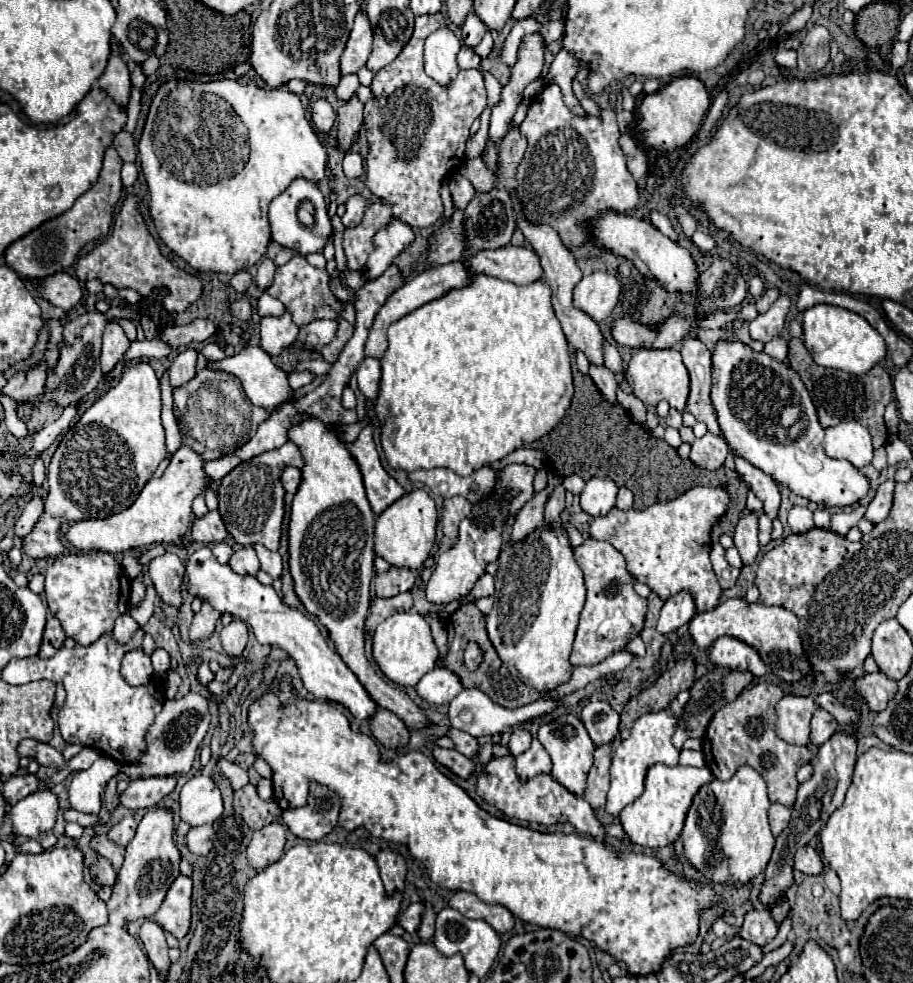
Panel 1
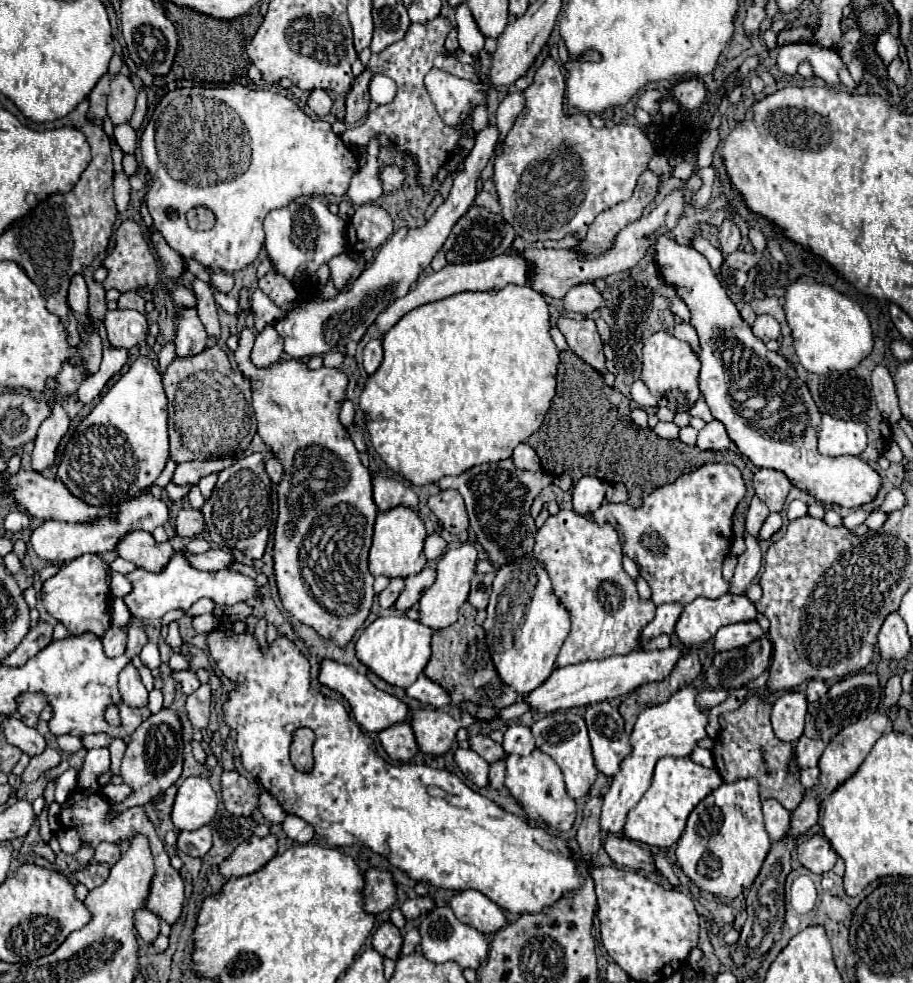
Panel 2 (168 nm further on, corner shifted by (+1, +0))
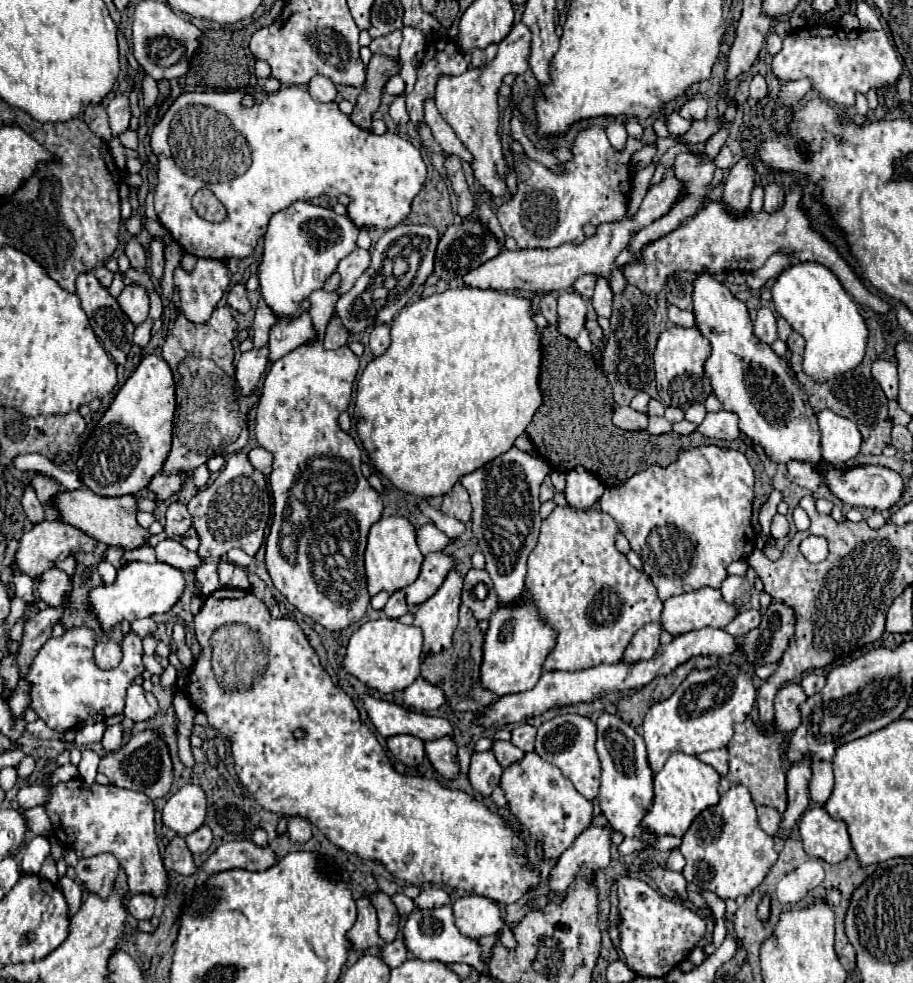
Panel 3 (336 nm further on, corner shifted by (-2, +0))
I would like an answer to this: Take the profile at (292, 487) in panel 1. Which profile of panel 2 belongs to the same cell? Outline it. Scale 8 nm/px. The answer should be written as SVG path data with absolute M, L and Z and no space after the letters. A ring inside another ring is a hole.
M271 459L269 463L265 463L265 469L267 469L267 475L271 477L273 483L279 483L283 479L283 467L281 467L279 459Z

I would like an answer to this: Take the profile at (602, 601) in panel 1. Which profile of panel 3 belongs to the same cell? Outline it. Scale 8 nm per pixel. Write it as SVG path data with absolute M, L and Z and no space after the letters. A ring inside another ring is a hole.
M570 505L554 507L550 517L542 521L538 543L528 555L526 589L532 593L540 619L556 631L556 643L544 661L544 671L580 671L600 663L618 663L632 635L646 623L660 621L662 601L656 595L656 587L644 571L632 567L626 555L616 549L616 533L618 525L608 513L580 511Z

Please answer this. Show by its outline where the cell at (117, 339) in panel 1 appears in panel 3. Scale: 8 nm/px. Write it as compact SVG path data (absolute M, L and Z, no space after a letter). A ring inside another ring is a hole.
M128 285L122 289L118 303L122 307L122 311L132 319L134 325L140 325L146 317L148 317L148 309L150 309L150 299L144 287L140 285Z

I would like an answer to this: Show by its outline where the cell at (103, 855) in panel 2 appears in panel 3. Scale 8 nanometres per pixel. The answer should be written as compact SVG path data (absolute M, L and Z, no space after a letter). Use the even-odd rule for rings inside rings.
M104 853L104 855L80 859L76 865L76 879L86 887L88 893L106 899L114 889L118 869L120 865L116 863L116 857Z

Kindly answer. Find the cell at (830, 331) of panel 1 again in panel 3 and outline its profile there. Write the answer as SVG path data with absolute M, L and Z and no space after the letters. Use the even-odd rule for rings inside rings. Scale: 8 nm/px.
M812 261L786 267L772 287L772 303L774 311L806 339L802 365L810 379L824 383L836 375L852 371L864 359L868 341L866 323L858 313L854 299L844 291L842 283L828 267Z

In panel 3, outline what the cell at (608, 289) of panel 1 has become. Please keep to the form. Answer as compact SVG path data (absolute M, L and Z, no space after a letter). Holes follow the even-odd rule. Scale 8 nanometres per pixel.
M566 291L558 295L558 331L568 337L576 339L580 329L586 321L586 301L582 295L574 291Z

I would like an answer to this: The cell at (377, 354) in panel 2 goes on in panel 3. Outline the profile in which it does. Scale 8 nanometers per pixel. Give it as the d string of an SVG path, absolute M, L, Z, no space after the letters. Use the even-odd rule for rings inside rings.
M376 325L370 333L370 349L374 355L382 355L390 345L390 329L388 325Z

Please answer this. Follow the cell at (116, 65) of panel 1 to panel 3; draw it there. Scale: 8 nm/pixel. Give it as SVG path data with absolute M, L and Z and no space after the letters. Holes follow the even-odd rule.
M114 95L108 101L106 111L108 111L108 119L110 119L112 133L118 137L130 125L130 105L128 105L128 97L126 95Z

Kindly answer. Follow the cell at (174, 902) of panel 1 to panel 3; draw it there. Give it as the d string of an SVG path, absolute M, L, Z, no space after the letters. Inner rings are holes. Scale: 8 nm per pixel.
M50 773L42 779L42 785L50 795L44 809L50 817L54 835L64 849L72 849L78 859L112 853L126 871L132 895L150 893L160 897L166 893L168 873L164 869L154 833L154 807L142 791L120 789L116 785L88 785L80 777L54 785L50 783Z

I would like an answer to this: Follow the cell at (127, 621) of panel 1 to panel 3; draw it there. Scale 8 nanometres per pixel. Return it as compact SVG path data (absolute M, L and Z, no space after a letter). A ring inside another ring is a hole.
M102 639L94 647L94 661L104 671L118 667L120 665L120 645L114 643L112 639Z

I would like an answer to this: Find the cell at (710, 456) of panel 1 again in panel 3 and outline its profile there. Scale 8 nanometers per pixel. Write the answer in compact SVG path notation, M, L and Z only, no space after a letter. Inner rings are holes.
M716 411L708 413L704 421L698 425L698 431L710 439L736 439L740 435L738 429L738 417L732 411Z

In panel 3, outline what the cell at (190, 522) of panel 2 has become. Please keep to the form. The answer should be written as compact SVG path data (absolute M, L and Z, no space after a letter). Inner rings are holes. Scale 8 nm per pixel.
M174 501L168 511L166 511L166 525L164 525L164 533L168 537L182 537L188 529L190 529L192 517L188 515L188 509L184 503Z

